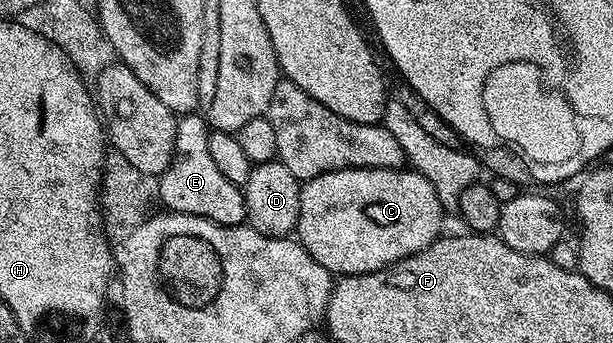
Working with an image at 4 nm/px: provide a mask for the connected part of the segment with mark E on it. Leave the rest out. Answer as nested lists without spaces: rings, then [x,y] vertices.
[[[200,112],[186,113],[178,120],[173,162],[159,177],[160,204],[162,201],[165,204],[162,206],[171,213],[199,215],[220,225],[244,225],[247,218],[242,186],[231,183],[231,179],[224,177],[211,159],[207,143],[210,132],[211,126]]]

